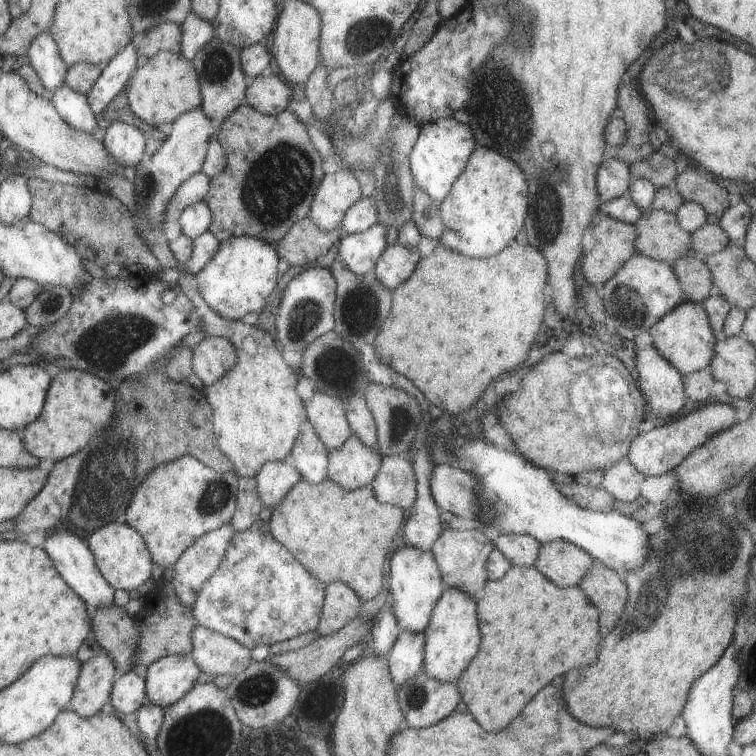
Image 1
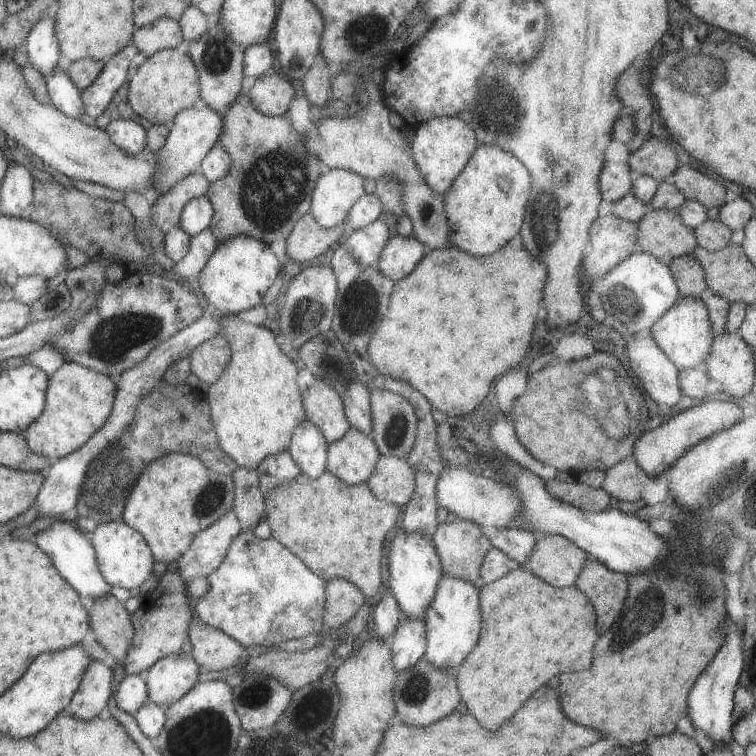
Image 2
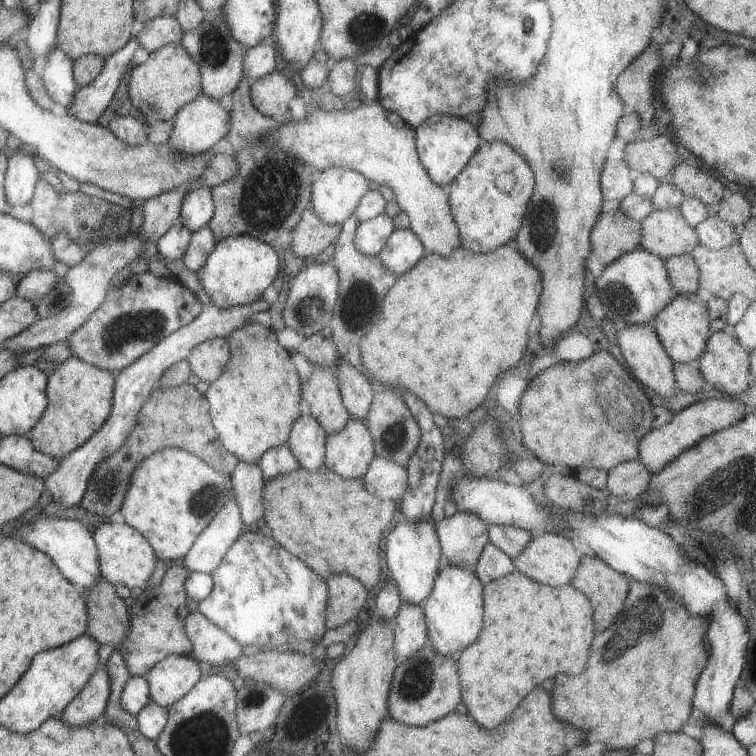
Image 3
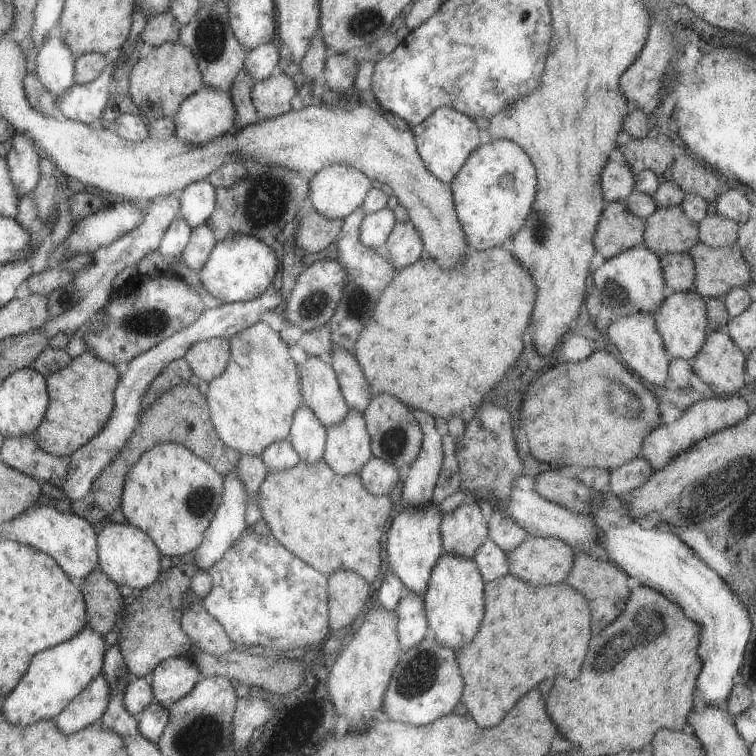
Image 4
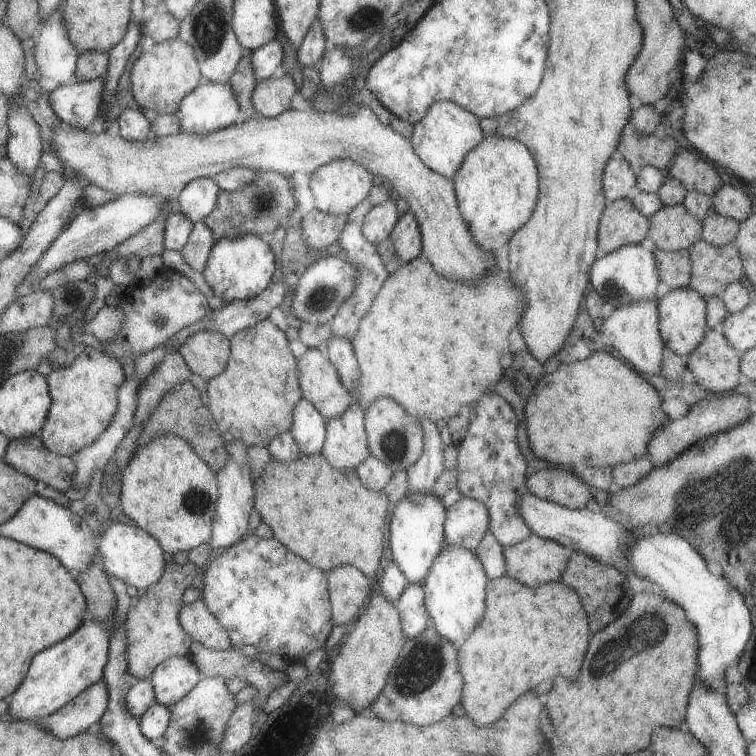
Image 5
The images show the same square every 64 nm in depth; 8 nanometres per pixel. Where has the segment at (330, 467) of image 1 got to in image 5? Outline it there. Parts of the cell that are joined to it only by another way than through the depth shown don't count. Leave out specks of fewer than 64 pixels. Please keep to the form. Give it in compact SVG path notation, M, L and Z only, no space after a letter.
M351 404L345 414L325 424L325 442L321 456L333 470L347 472L369 458L363 408Z

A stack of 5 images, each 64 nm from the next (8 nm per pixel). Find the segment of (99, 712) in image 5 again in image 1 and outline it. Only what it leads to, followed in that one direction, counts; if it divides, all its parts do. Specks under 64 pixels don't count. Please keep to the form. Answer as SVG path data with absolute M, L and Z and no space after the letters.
M103 652L85 660L75 682L75 690L67 710L79 714L81 718L95 716L107 702L111 686L115 682L115 662Z

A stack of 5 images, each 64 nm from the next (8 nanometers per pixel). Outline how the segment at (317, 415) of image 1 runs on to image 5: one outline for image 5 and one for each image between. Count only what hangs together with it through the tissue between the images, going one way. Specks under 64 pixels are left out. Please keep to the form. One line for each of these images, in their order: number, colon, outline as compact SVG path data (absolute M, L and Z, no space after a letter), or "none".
2: M315 382L307 388L303 394L303 410L305 420L317 426L327 444L339 442L351 428L345 418L343 398L325 382Z
3: M313 368L305 384L301 384L301 416L313 418L325 430L327 438L339 434L351 420L343 408L339 382L327 368Z
4: M305 358L297 366L297 372L301 376L299 408L309 410L325 430L339 426L339 422L347 418L349 408L341 398L337 376L331 370L331 364L325 358Z
5: M307 350L297 358L297 372L301 400L311 404L325 424L345 414L351 406L335 370L325 358L325 350Z

